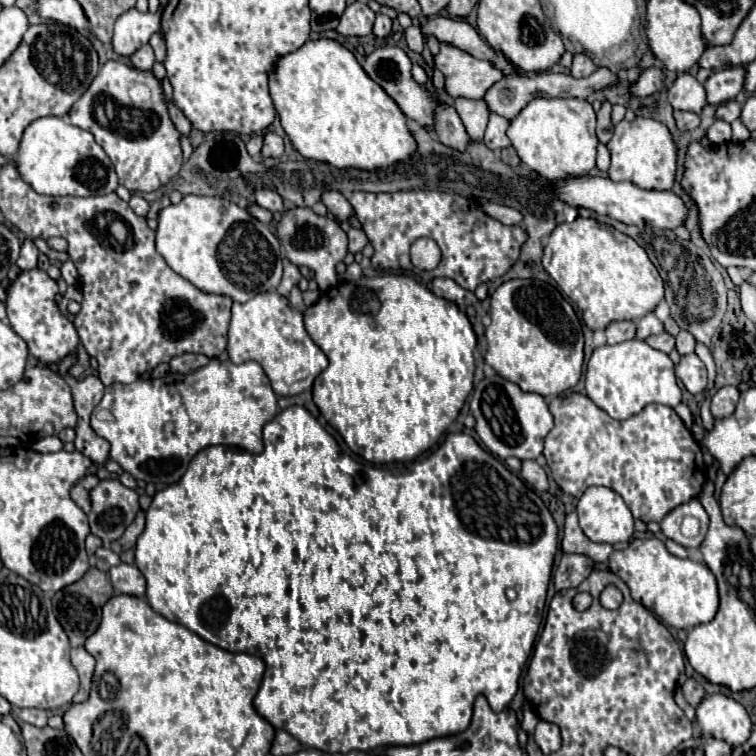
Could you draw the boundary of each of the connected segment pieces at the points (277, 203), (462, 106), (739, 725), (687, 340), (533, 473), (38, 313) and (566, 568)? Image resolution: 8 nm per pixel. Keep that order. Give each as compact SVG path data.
M261 188L255 192L255 198L257 198L257 204L271 210L271 212L283 212L283 200L277 192L269 190L269 188Z
M457 98L453 102L457 114L461 116L467 134L475 140L475 142L483 142L483 134L487 128L487 120L489 120L489 110L487 104L483 100L467 100L467 98Z
M723 694L703 698L697 706L697 726L703 734L721 738L731 746L741 746L751 736L751 718L747 710Z
M681 330L677 334L677 352L679 352L679 356L695 352L695 338L691 338L691 334L687 334L687 330Z
M523 460L523 468L521 468L521 478L533 486L537 492L547 492L549 490L549 480L545 470L535 462L535 460Z
M33 268L23 270L7 288L7 318L9 326L29 344L29 354L37 358L41 364L57 364L65 356L77 356L77 348L81 344L79 334L73 326L73 322L61 314L55 296L57 296L57 282L49 278L45 270Z
M563 554L561 564L553 576L555 592L563 588L577 588L593 572L593 566L593 560L583 554Z

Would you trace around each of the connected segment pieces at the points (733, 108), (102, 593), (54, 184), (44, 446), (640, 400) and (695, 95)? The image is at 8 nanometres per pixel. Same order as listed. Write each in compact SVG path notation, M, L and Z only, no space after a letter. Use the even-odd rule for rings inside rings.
M729 100L729 102L725 102L725 104L721 104L721 106L717 108L717 118L725 120L725 122L737 120L739 114L741 114L741 104L739 104L737 100Z
M95 566L75 584L71 586L65 586L63 588L63 594L61 590L53 596L53 606L55 606L55 616L59 618L61 626L65 628L69 640L71 640L71 646L77 648L77 646L83 646L85 640L95 634L95 630L99 628L101 624L101 610L105 606L105 602L113 596L113 586L111 586L111 580L105 572L97 570Z
M47 116L31 122L23 134L17 154L19 174L39 194L49 196L101 196L117 190L117 174L105 150L87 130L73 126L67 118Z
M47 436L47 438L39 440L39 442L35 442L33 448L37 452L59 452L59 450L63 450L63 442L57 436Z
M627 340L615 346L595 348L587 362L585 374L587 396L615 420L627 420L639 414L647 404L677 406L681 402L681 388L677 386L675 366L665 352L651 348L645 340Z
M681 74L667 92L667 100L675 110L689 110L701 114L705 106L705 90L691 74Z

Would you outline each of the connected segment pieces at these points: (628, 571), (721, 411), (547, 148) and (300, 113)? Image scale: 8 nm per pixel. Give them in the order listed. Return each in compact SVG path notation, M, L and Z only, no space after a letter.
M657 538L631 540L631 544L611 554L611 572L615 572L631 590L631 596L653 610L667 626L689 630L699 624L711 622L719 608L717 580L705 562L693 562L673 556Z
M725 386L715 392L711 400L711 414L713 418L727 418L735 412L735 406L739 402L739 390L735 386Z
M535 98L511 120L507 136L521 162L545 180L557 182L587 176L595 168L599 140L595 134L595 110L587 100Z
M309 40L299 52L279 58L269 92L285 134L297 152L309 160L377 172L405 162L417 152L407 116L365 74L355 56L335 40Z

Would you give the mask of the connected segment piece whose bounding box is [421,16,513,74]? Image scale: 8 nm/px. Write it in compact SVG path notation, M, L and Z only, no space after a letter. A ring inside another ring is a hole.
M431 16L425 20L425 24L421 24L421 32L423 36L435 36L439 42L451 44L455 48L461 48L465 52L469 52L475 58L485 58L495 62L495 66L499 66L505 74L513 72L513 66L495 50L491 50L491 46L487 46L485 40L481 40L481 36L477 34L477 30L473 26L469 26L465 20L461 18L449 18L449 16Z

